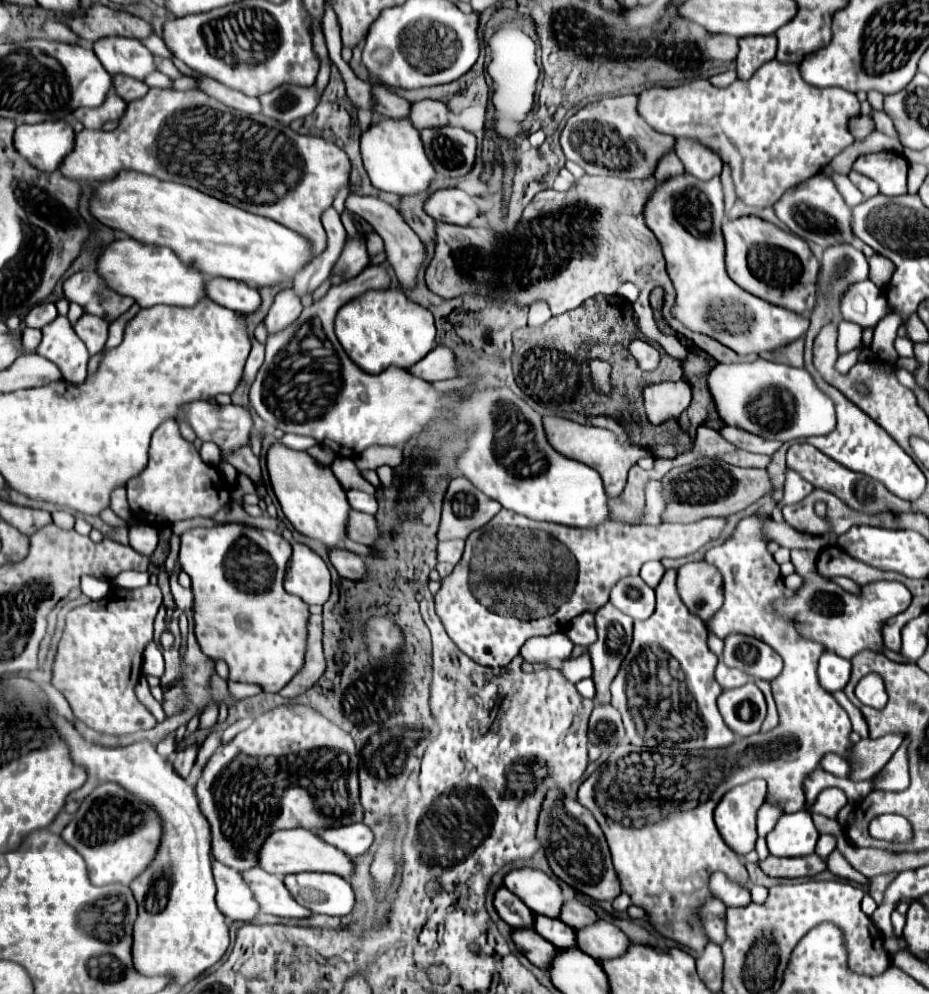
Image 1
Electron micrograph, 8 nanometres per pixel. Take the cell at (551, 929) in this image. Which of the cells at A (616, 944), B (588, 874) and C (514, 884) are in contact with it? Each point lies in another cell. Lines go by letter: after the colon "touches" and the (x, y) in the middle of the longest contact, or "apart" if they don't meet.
A: touches (576, 938)
B: apart
C: touches (547, 916)

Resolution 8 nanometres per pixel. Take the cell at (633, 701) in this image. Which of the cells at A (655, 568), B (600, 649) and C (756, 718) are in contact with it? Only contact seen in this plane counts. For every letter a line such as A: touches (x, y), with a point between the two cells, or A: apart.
A: touches (661, 578)
B: touches (622, 662)
C: touches (723, 718)

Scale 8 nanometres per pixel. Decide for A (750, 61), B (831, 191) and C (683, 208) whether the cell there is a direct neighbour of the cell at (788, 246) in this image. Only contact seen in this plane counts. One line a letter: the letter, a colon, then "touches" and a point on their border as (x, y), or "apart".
A: apart
B: touches (798, 236)
C: touches (745, 289)

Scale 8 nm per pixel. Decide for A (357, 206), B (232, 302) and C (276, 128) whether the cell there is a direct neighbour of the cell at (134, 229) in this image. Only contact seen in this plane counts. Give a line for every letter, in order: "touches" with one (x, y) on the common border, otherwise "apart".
A: apart
B: touches (245, 283)
C: touches (218, 199)

